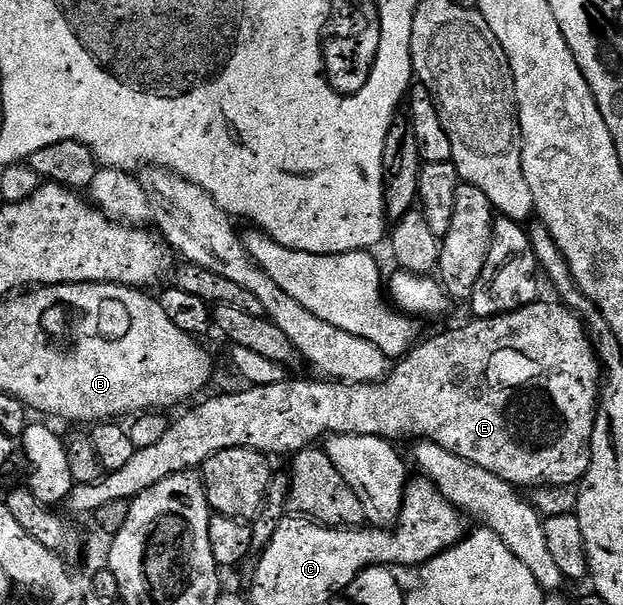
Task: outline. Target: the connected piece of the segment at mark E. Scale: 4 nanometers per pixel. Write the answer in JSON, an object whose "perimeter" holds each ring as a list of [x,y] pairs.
{"perimeter":[[[538,301],[518,311],[512,311],[506,315],[496,315],[490,319],[474,318],[473,323],[466,327],[457,327],[454,331],[445,331],[434,339],[422,338],[406,355],[396,360],[395,366],[386,374],[385,378],[376,383],[342,383],[340,381],[321,381],[325,383],[312,383],[309,379],[286,378],[284,383],[275,385],[263,385],[262,387],[246,386],[246,391],[233,391],[230,395],[217,395],[214,399],[205,399],[198,407],[190,409],[186,415],[181,415],[177,420],[166,426],[163,437],[154,443],[146,442],[144,447],[134,450],[131,461],[123,465],[123,469],[115,469],[102,474],[101,478],[91,484],[76,484],[70,490],[69,496],[63,500],[64,506],[69,506],[77,515],[85,515],[100,511],[103,505],[111,505],[111,501],[132,501],[139,493],[151,489],[159,481],[163,481],[169,475],[180,475],[190,469],[200,468],[206,460],[211,458],[216,451],[223,449],[235,449],[236,447],[249,447],[252,451],[259,451],[266,456],[273,455],[292,456],[303,451],[307,447],[314,446],[318,441],[331,435],[377,435],[380,439],[398,441],[404,435],[418,435],[421,441],[428,441],[463,457],[463,461],[471,461],[471,465],[479,465],[479,469],[487,469],[487,473],[495,473],[503,481],[512,483],[518,489],[525,487],[569,487],[580,484],[585,478],[587,469],[591,465],[591,441],[593,440],[593,426],[597,420],[597,405],[599,402],[599,388],[603,383],[603,368],[598,360],[592,338],[581,318],[574,311],[560,302],[544,303]]]}

